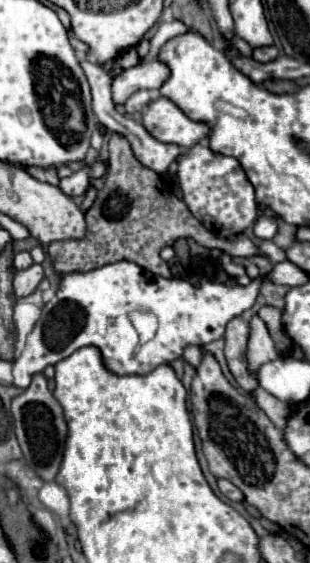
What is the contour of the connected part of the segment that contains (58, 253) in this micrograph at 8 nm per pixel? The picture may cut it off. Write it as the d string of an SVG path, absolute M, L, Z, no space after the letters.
M114 133L108 141L110 149L110 165L104 187L98 191L92 207L86 211L88 235L80 241L56 241L48 247L48 255L54 271L64 277L68 273L86 273L96 267L116 263L116 261L132 261L154 275L170 279L172 273L166 261L160 257L160 251L166 245L172 245L178 237L192 237L194 241L208 241L208 249L222 249L232 257L252 257L258 255L260 249L246 235L238 235L234 241L226 241L210 233L186 207L182 199L178 199L160 179L158 173L146 169L134 155L128 139L124 135Z

